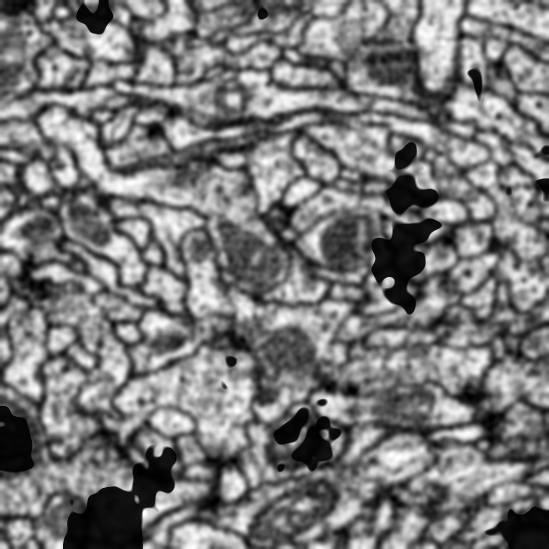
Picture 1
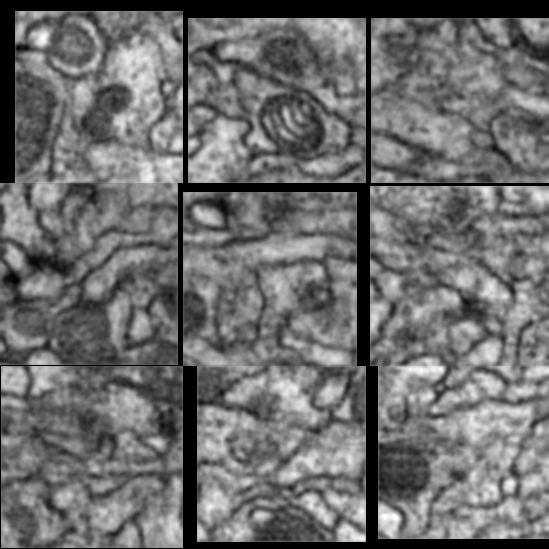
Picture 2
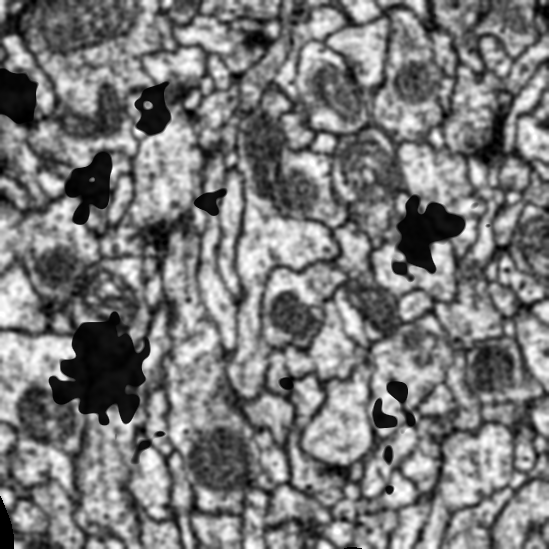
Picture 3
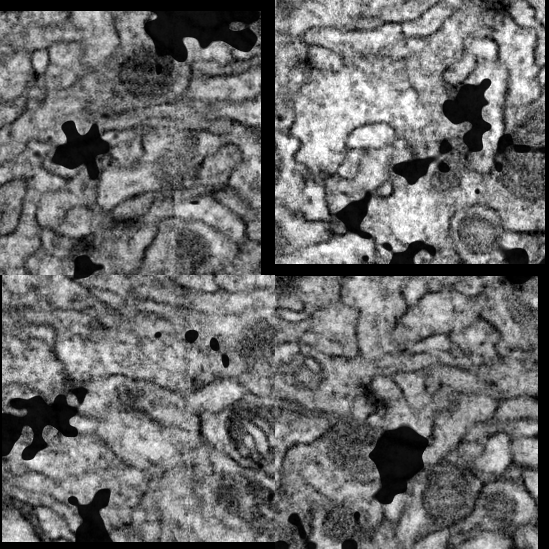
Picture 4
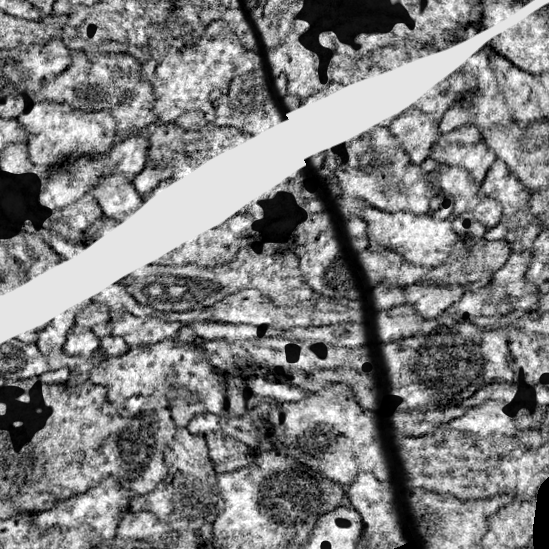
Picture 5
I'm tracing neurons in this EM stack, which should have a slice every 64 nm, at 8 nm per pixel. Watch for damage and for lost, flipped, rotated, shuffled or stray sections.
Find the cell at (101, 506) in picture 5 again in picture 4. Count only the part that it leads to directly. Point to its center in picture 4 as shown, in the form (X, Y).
(477, 236)

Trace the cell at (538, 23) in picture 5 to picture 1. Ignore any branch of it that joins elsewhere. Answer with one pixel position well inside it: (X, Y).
(529, 76)

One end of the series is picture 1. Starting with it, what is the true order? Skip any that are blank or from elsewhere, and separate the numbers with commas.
1, 4, 2, 3, 5

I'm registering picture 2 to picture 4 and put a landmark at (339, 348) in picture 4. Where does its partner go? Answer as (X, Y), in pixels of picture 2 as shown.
(214, 471)

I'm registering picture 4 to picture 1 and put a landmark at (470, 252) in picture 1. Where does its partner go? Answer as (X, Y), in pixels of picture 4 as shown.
(64, 262)

